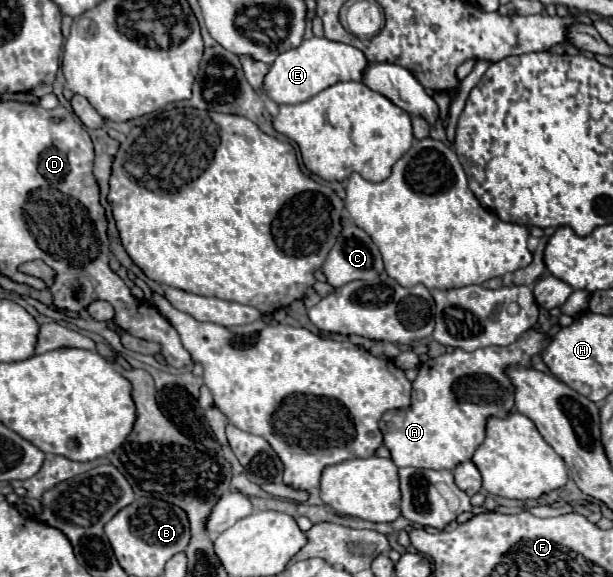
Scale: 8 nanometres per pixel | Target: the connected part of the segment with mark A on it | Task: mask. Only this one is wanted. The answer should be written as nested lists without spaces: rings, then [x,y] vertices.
[[[538,329],[522,333],[508,347],[484,347],[472,353],[454,349],[440,357],[422,363],[418,377],[412,387],[412,405],[410,411],[388,411],[380,419],[380,431],[384,435],[384,445],[392,453],[392,461],[398,467],[426,467],[426,469],[454,469],[458,463],[470,461],[474,451],[486,439],[486,423],[490,417],[508,417],[514,411],[514,383],[506,375],[506,369],[512,365],[532,367],[530,361],[534,355],[540,355],[550,343],[550,335]]]

